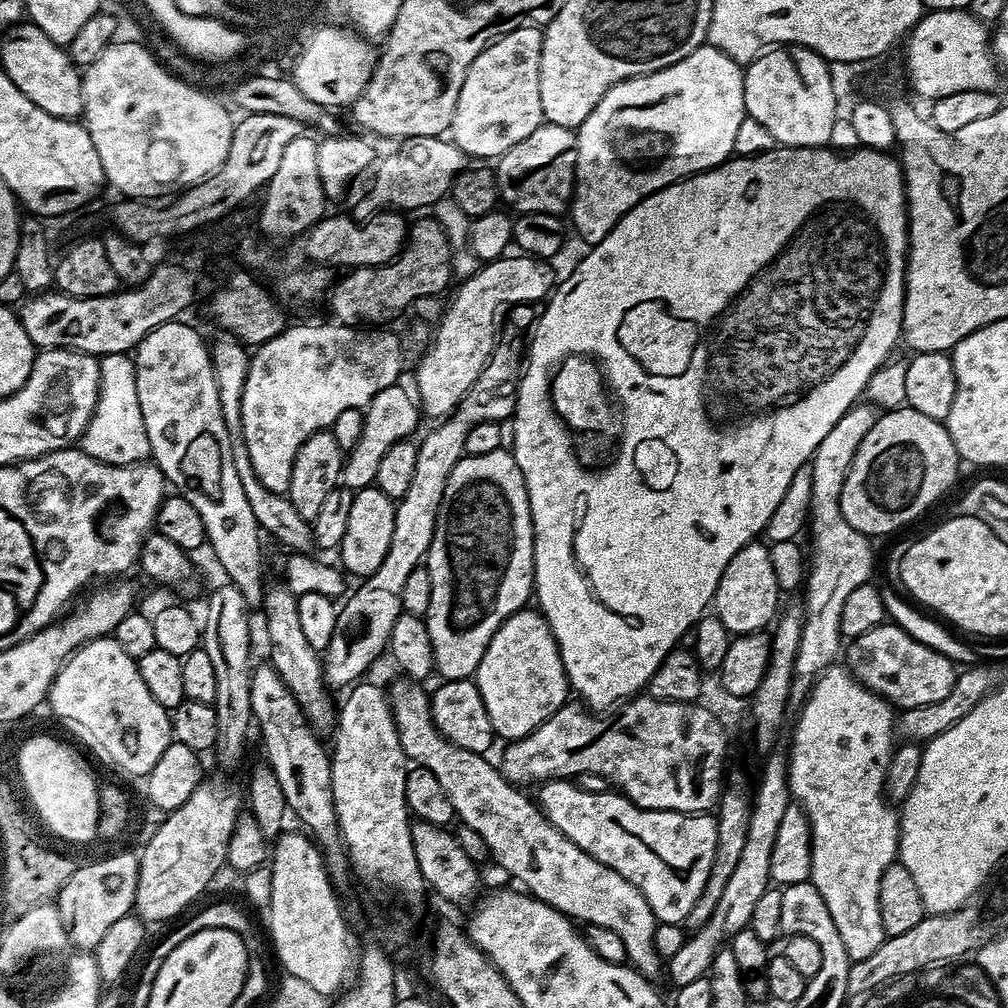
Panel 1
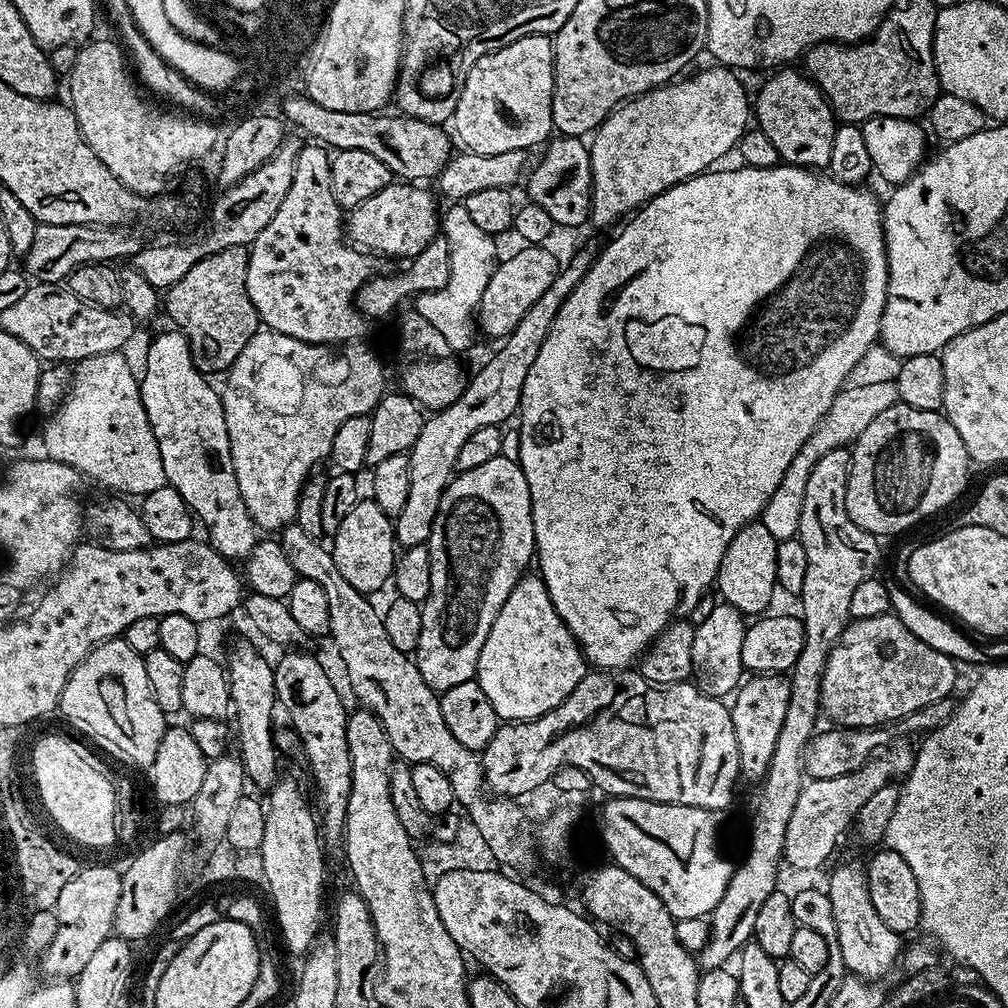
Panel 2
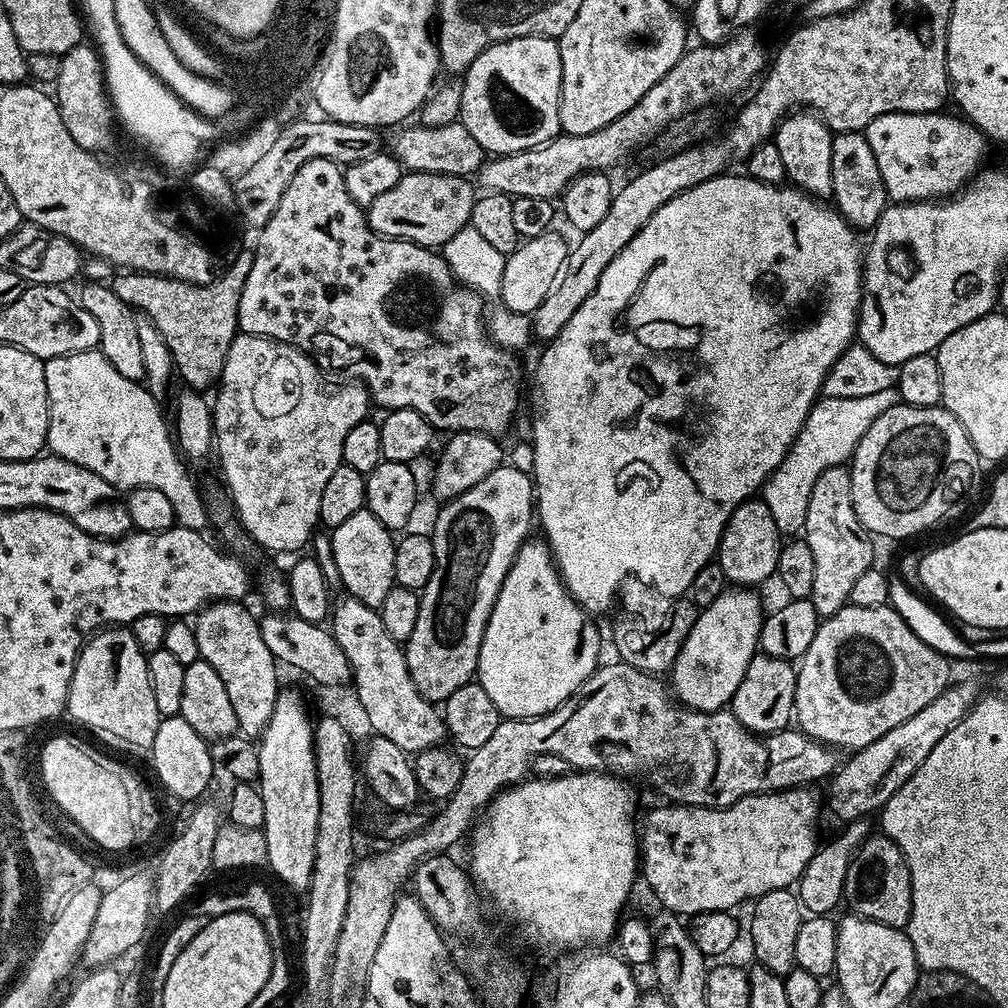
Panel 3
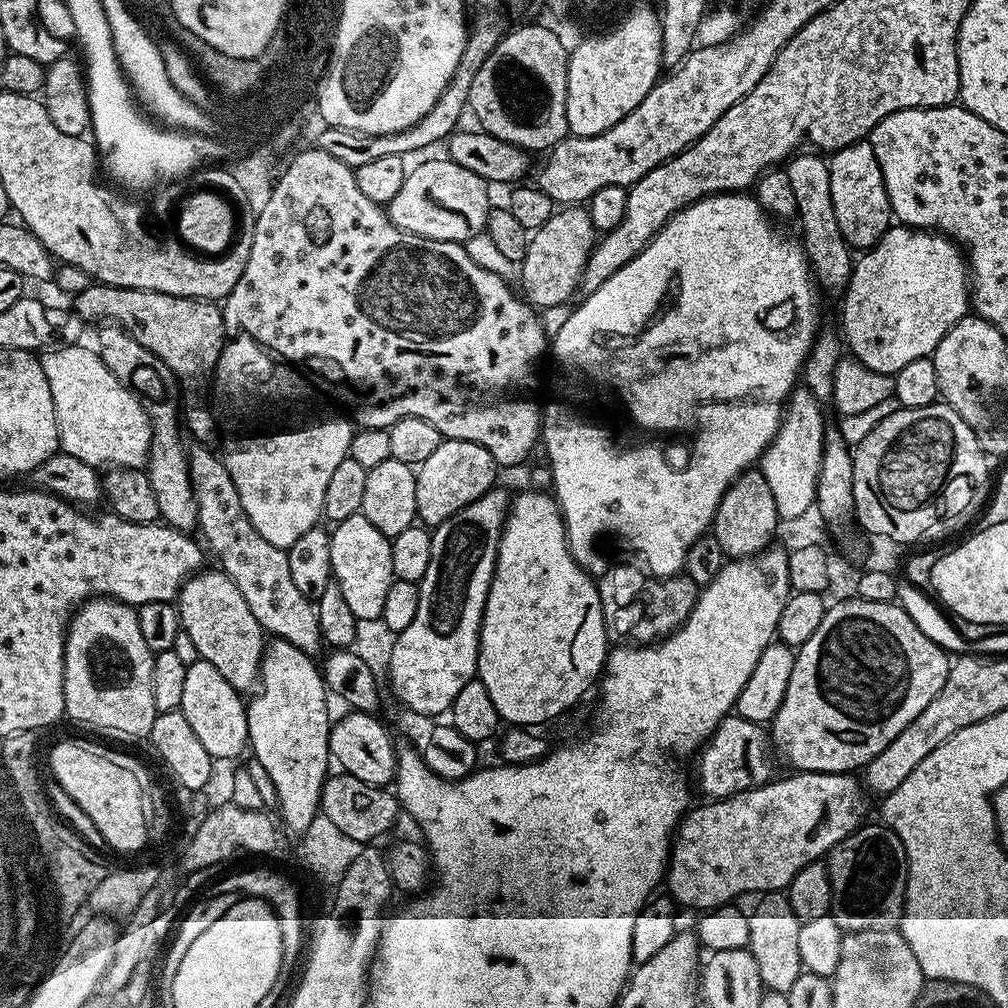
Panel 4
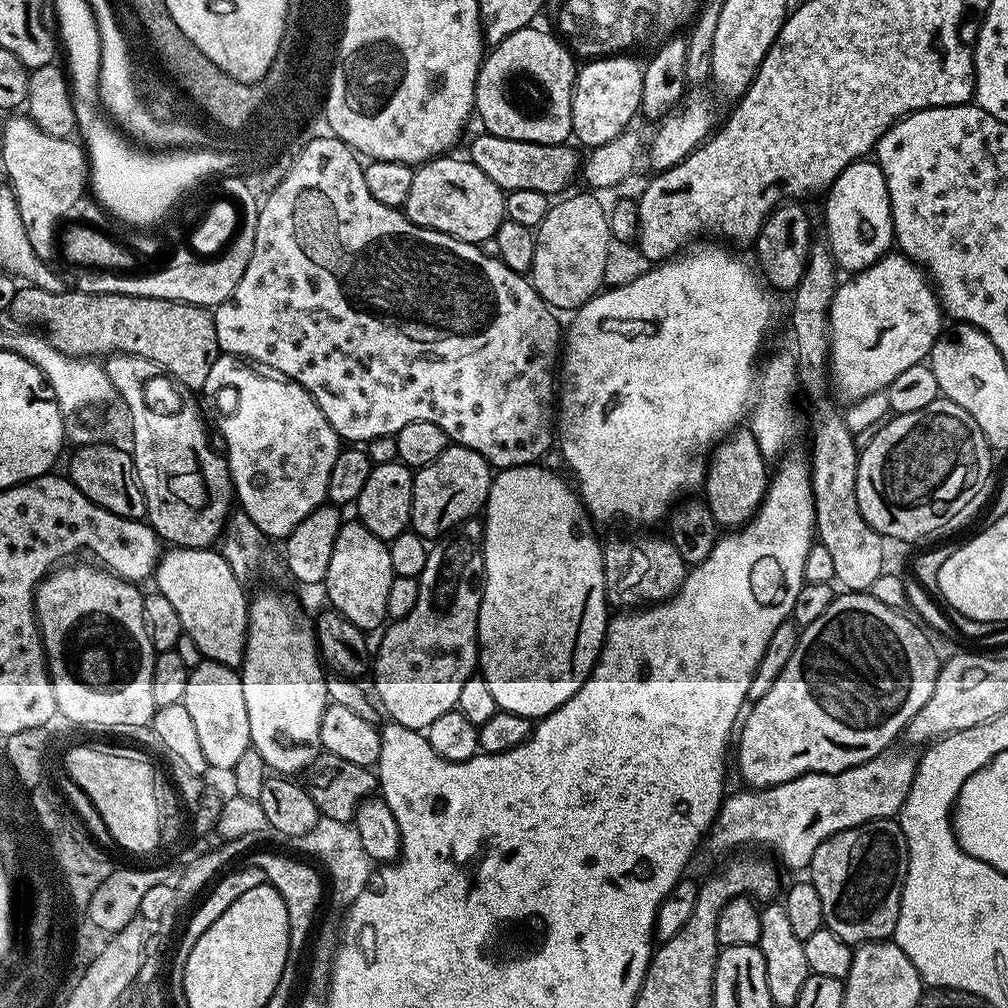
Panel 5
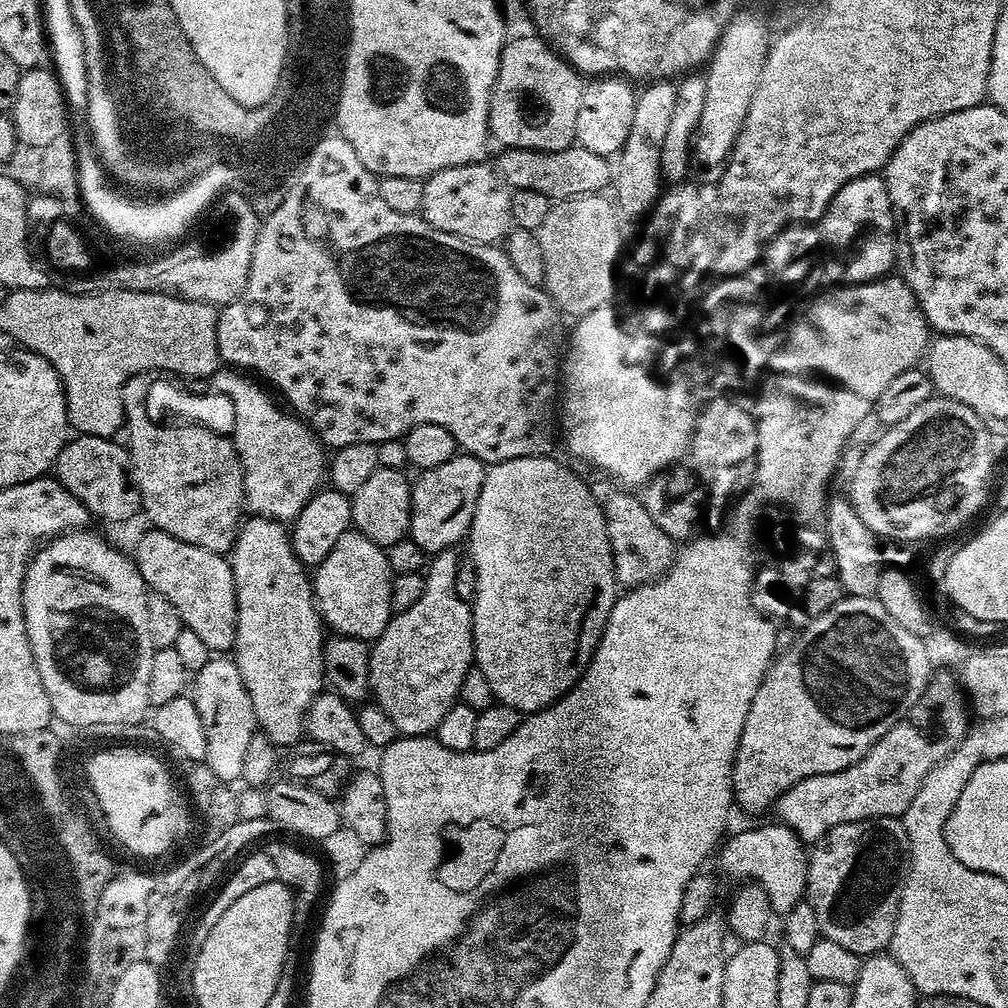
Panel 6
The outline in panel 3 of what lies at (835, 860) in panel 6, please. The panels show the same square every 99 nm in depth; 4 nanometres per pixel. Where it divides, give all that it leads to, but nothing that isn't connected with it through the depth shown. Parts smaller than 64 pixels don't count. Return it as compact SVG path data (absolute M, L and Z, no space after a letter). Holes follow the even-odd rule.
M872 834L853 854L849 869L846 870L843 899L857 916L891 928L907 929L912 909L912 875L902 850L898 850L889 836Z

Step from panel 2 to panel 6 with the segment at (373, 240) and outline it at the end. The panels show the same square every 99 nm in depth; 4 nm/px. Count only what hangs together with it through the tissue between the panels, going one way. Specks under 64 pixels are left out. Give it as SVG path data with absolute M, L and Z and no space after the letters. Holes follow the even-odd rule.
M487 163L463 164L454 166L446 170L438 170L433 176L424 180L422 190L422 206L419 215L423 216L424 221L446 234L454 234L463 240L469 240L475 244L495 245L503 241L513 227L512 215L510 214L510 198L513 189L509 188L501 176L496 173L495 167Z

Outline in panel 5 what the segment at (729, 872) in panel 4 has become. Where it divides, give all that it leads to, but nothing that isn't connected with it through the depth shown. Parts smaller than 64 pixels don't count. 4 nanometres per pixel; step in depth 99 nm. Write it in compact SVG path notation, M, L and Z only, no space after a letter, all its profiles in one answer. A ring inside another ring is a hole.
M889 750L841 772L808 772L778 786L725 795L712 826L710 844L712 840L714 851L728 853L747 849L747 844L761 844L780 855L781 865L807 869L814 850L826 838L871 820L895 817L910 794L917 763L915 755Z

